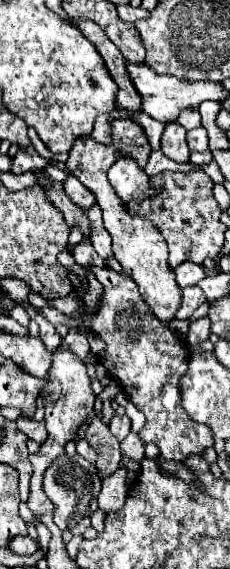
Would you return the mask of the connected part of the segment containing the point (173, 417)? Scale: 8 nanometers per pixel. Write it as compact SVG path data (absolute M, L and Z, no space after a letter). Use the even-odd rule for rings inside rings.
M109 267L95 269L95 277L105 289L103 309L95 315L93 323L93 331L107 343L99 361L105 365L109 375L121 383L121 389L131 403L145 413L147 423L139 431L141 439L145 443L155 443L165 459L185 461L191 455L201 455L203 449L213 445L213 433L205 425L191 421L181 407L179 395L179 379L187 371L189 347L159 319L155 319L153 331L153 313L141 299L141 293L131 277L119 275Z

